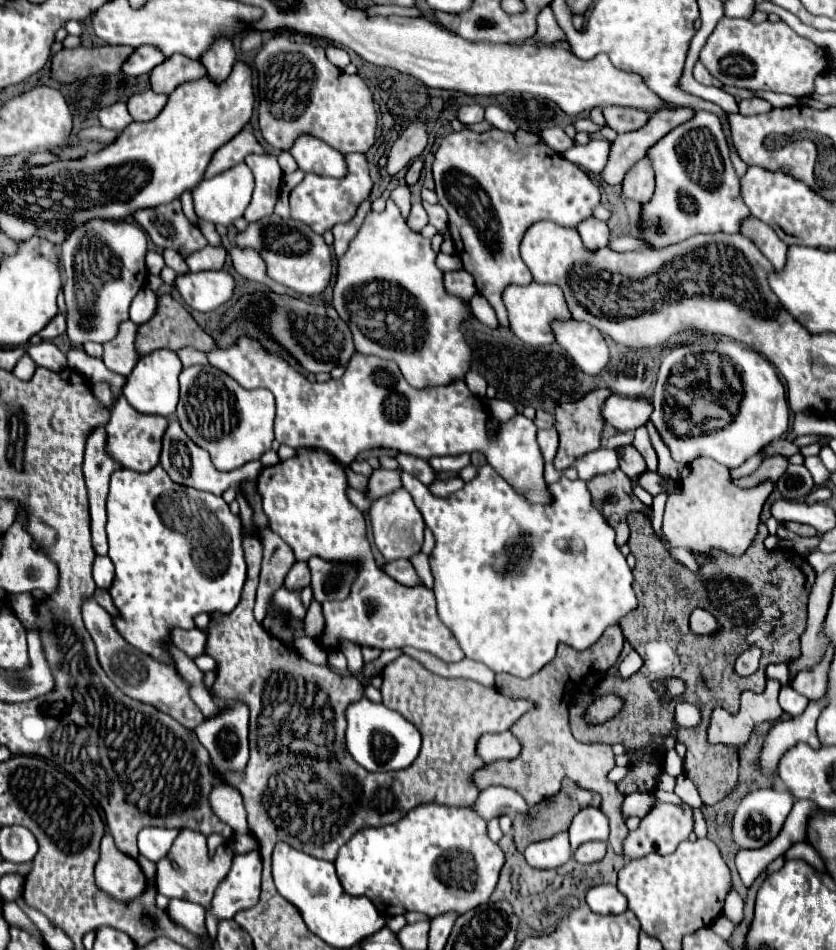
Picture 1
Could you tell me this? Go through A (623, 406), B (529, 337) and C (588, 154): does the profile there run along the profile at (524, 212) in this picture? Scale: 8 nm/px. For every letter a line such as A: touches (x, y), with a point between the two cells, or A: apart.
A: apart
B: touches (504, 303)
C: touches (576, 164)

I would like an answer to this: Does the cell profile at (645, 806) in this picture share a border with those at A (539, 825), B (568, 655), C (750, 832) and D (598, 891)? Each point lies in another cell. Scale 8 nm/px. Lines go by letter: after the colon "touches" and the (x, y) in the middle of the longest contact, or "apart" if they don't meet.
A: apart
B: touches (621, 808)
C: apart
D: apart

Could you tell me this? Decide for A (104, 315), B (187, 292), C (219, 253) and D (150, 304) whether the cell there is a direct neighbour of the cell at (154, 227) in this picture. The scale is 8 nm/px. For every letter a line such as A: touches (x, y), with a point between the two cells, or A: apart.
A: touches (140, 226)
B: apart
C: touches (196, 251)
D: apart

